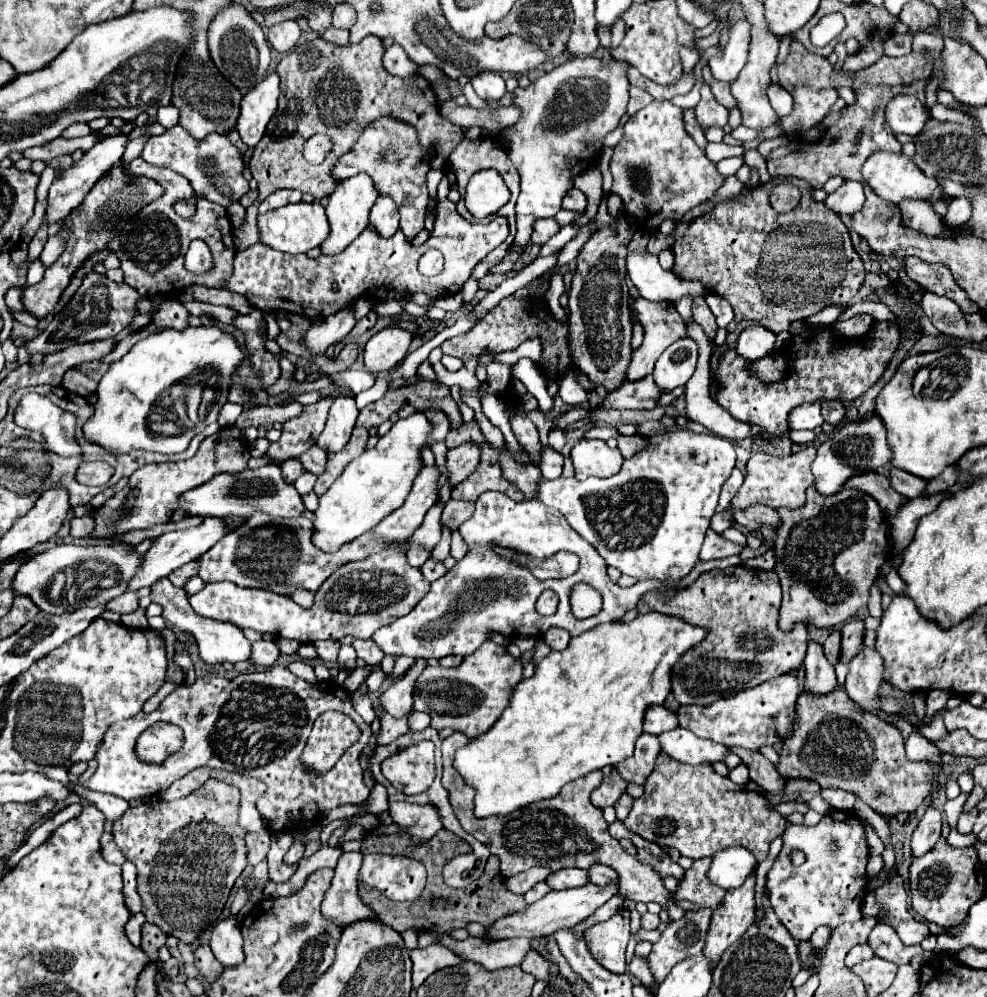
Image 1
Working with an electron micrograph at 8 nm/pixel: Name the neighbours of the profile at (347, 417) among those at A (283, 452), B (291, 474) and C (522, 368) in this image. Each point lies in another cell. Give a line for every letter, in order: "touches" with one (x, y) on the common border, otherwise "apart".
A: touches (325, 422)
B: apart
C: apart

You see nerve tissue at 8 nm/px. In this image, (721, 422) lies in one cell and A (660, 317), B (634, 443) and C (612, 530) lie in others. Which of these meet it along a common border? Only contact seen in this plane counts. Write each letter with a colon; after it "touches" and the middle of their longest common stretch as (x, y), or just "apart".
A: touches (685, 331)
B: apart
C: touches (723, 437)

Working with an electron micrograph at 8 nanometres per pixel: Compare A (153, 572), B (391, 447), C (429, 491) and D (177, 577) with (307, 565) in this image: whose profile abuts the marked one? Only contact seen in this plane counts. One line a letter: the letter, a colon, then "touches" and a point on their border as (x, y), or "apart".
A: touches (214, 544)
B: touches (340, 546)
C: touches (381, 539)
D: touches (197, 567)

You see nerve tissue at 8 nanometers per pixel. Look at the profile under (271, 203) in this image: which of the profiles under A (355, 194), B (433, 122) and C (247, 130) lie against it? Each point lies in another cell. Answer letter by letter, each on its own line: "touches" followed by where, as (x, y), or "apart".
A: apart
B: touches (277, 190)
C: apart

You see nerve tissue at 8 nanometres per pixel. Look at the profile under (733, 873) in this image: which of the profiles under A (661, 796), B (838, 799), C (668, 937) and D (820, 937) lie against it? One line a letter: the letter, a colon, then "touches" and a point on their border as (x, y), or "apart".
A: touches (738, 846)
B: apart
C: apart
D: apart

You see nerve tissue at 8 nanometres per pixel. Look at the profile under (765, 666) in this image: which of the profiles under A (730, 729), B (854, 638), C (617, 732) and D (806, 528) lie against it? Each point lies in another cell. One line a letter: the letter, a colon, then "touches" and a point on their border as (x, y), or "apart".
A: touches (735, 693)
B: apart
C: touches (690, 648)
D: touches (780, 606)

